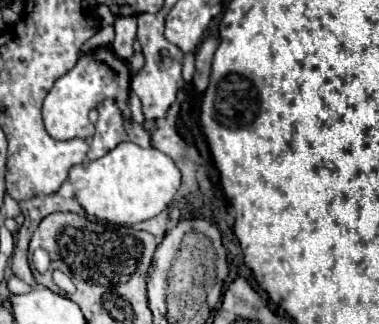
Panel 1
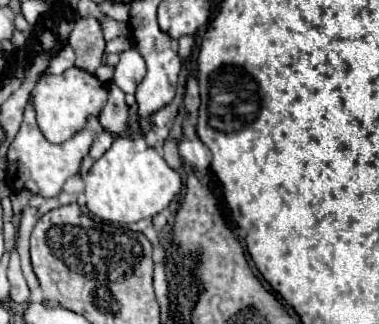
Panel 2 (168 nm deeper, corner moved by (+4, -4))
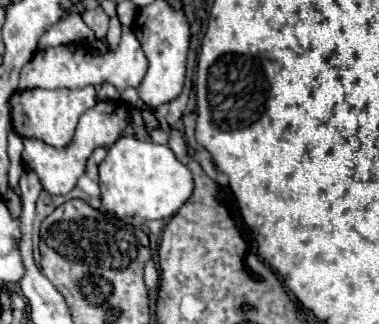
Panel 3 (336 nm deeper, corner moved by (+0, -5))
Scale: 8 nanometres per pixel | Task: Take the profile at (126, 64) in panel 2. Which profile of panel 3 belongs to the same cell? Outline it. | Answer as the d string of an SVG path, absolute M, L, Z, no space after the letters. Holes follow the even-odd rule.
M130 27L122 29L122 41L116 49L116 53L106 53L98 55L96 51L88 49L86 45L58 45L52 49L36 51L34 57L22 67L20 73L20 89L34 89L34 87L44 87L44 89L80 89L86 85L100 85L100 83L112 83L120 93L128 87L138 87L148 71L148 59L134 37Z

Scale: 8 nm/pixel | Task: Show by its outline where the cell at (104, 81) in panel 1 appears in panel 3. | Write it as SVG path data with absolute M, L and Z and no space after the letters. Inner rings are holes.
M86 85L82 89L20 89L10 99L12 125L20 137L36 137L52 147L66 147L76 131L78 119L84 111L96 105L96 89Z

